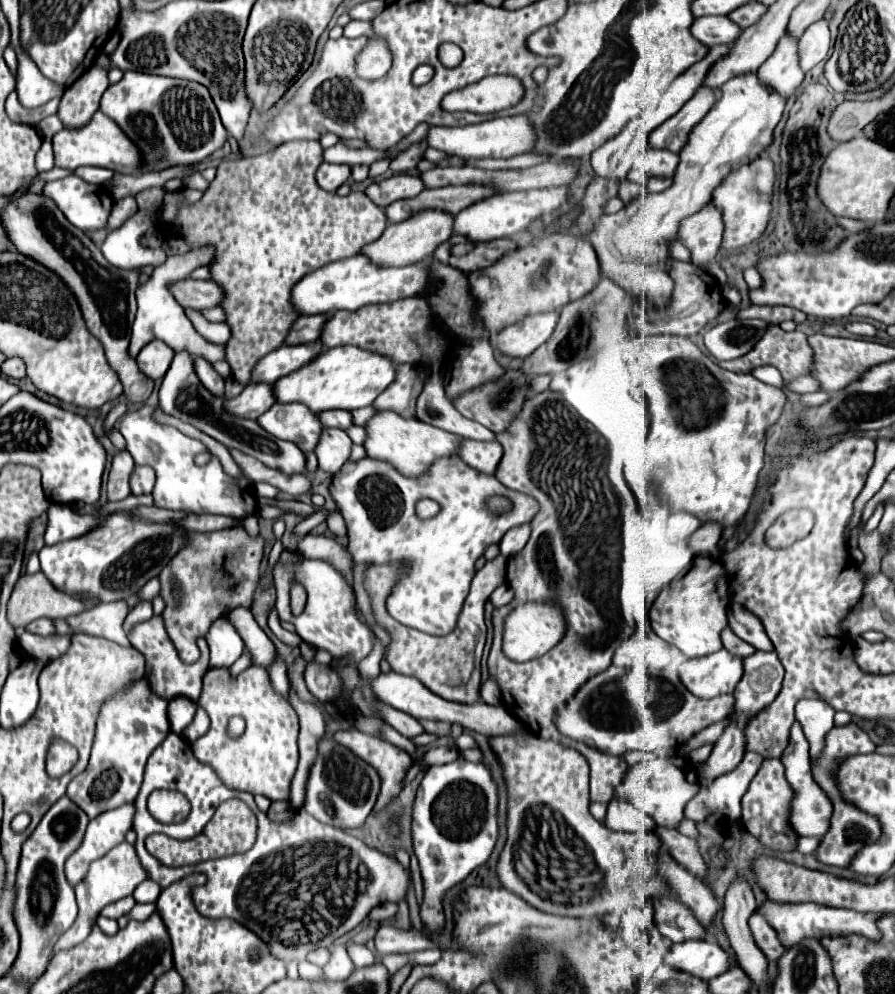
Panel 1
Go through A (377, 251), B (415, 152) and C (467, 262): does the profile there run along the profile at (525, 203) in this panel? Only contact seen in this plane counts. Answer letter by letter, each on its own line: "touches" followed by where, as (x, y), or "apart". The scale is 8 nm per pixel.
A: touches (452, 224)
B: apart
C: touches (493, 239)

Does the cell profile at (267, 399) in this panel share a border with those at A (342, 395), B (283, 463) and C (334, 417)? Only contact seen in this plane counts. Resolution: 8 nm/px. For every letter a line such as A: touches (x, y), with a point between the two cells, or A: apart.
A: touches (273, 393)
B: touches (235, 414)
C: apart

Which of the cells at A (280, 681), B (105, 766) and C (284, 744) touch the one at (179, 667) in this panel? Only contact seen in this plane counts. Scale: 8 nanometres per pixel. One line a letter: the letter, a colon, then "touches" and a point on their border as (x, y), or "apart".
A: apart
B: touches (153, 691)
C: touches (202, 683)

